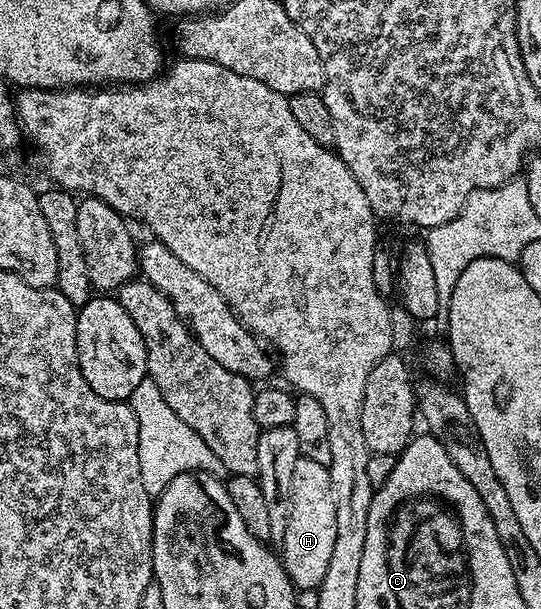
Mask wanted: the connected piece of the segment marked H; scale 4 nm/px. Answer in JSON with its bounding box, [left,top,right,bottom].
[281,456,337,591]

